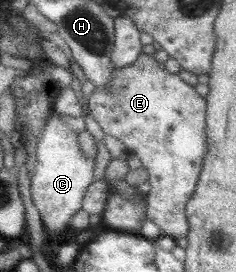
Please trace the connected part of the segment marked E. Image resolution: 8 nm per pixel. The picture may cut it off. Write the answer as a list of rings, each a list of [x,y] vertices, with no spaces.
[[[141,52],[131,65],[113,69],[109,84],[91,92],[85,110],[105,134],[120,140],[131,154],[136,155],[142,168],[148,172],[150,189],[144,194],[146,219],[160,228],[161,234],[174,240],[187,237],[188,222],[184,208],[196,188],[204,153],[207,151],[205,97],[198,95],[194,87],[182,81],[176,73],[166,71],[163,62]]]

